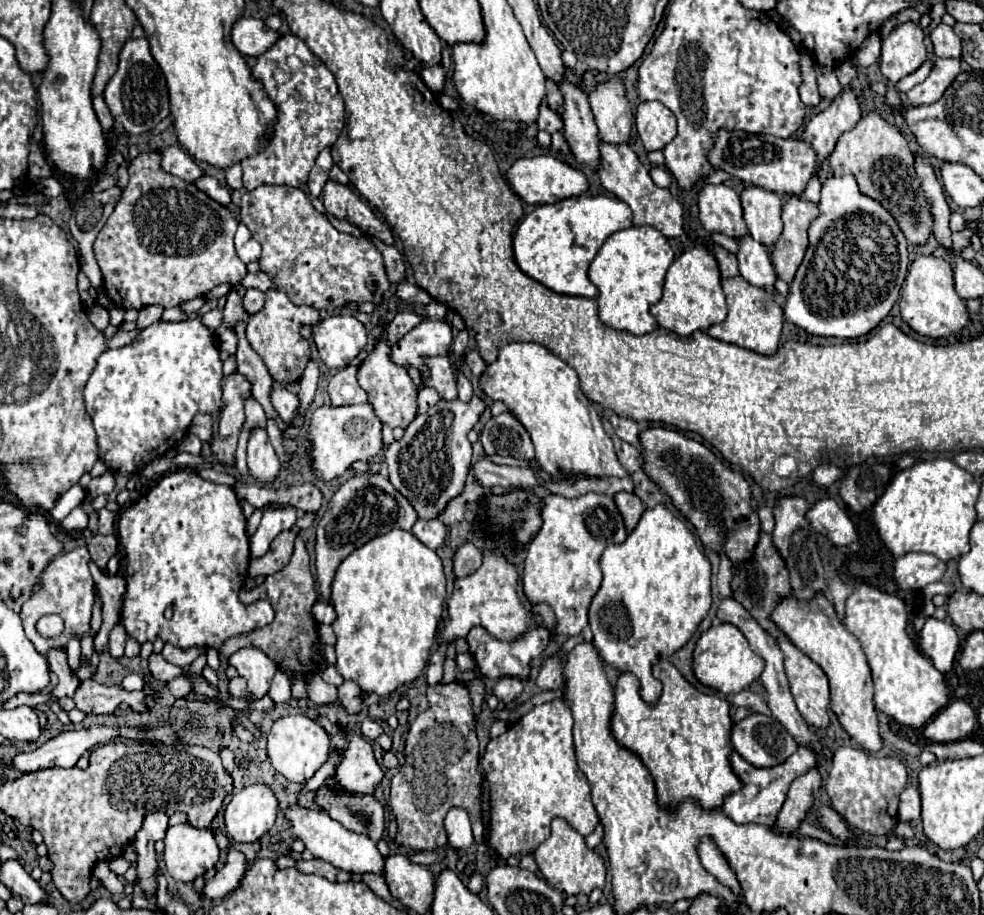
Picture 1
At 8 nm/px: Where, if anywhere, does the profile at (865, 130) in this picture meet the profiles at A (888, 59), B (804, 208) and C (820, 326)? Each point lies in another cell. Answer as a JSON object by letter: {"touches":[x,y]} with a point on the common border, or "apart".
{"A":"apart","B":"apart","C":{"touches":[875,201]}}

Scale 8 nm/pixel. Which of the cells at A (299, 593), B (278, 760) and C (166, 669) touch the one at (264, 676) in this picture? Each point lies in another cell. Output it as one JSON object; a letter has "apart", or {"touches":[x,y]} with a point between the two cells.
{"A":{"touches":[259,649]},"B":"apart","C":"apart"}

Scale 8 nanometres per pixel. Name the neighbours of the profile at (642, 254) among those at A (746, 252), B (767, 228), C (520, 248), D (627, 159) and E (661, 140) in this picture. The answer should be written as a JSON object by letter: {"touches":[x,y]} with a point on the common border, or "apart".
{"A":"apart","B":"apart","C":{"touches":[595,256]},"D":{"touches":[655,229]},"E":"apart"}

